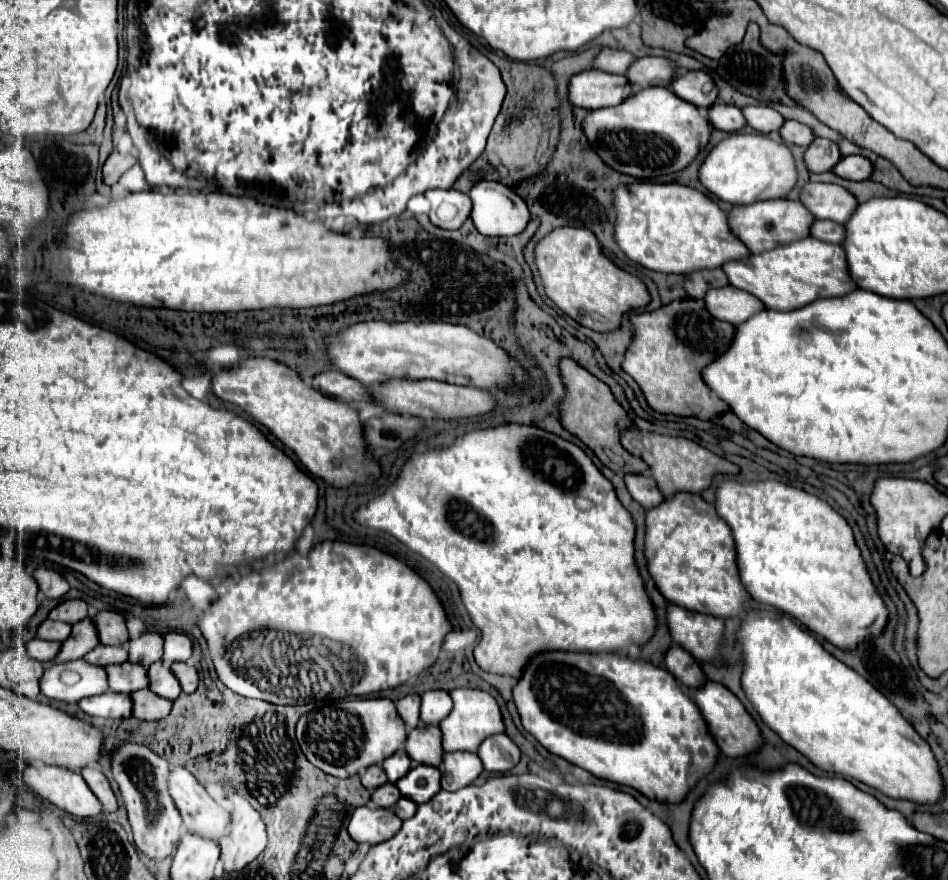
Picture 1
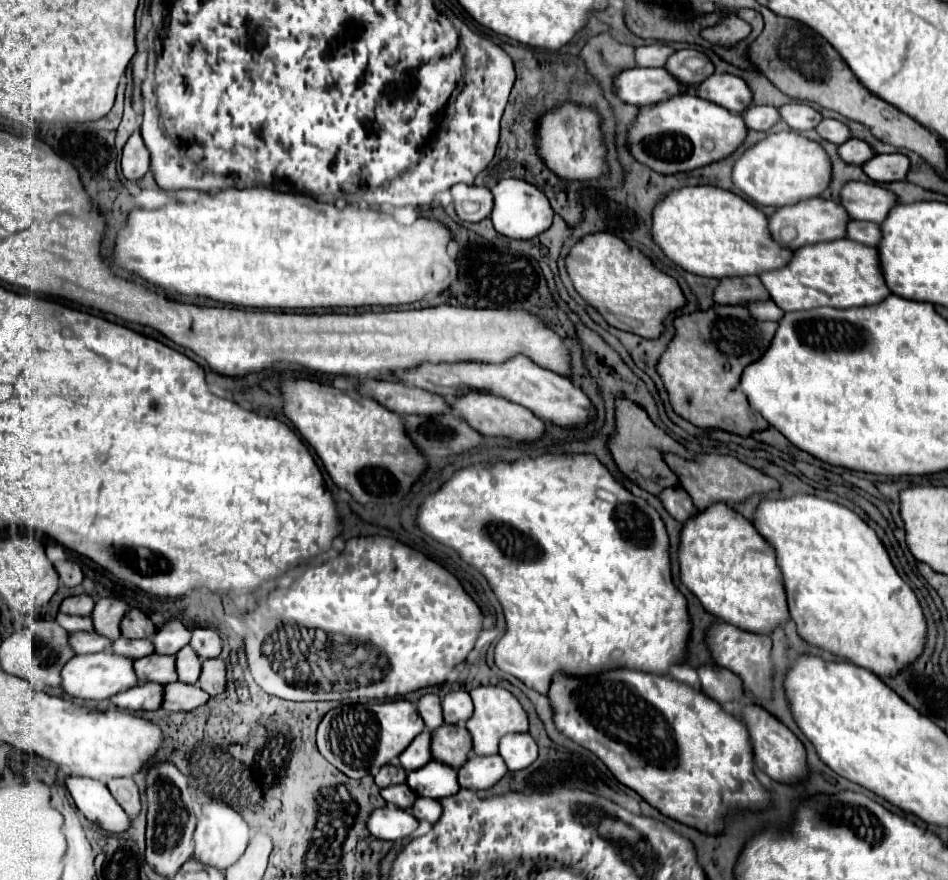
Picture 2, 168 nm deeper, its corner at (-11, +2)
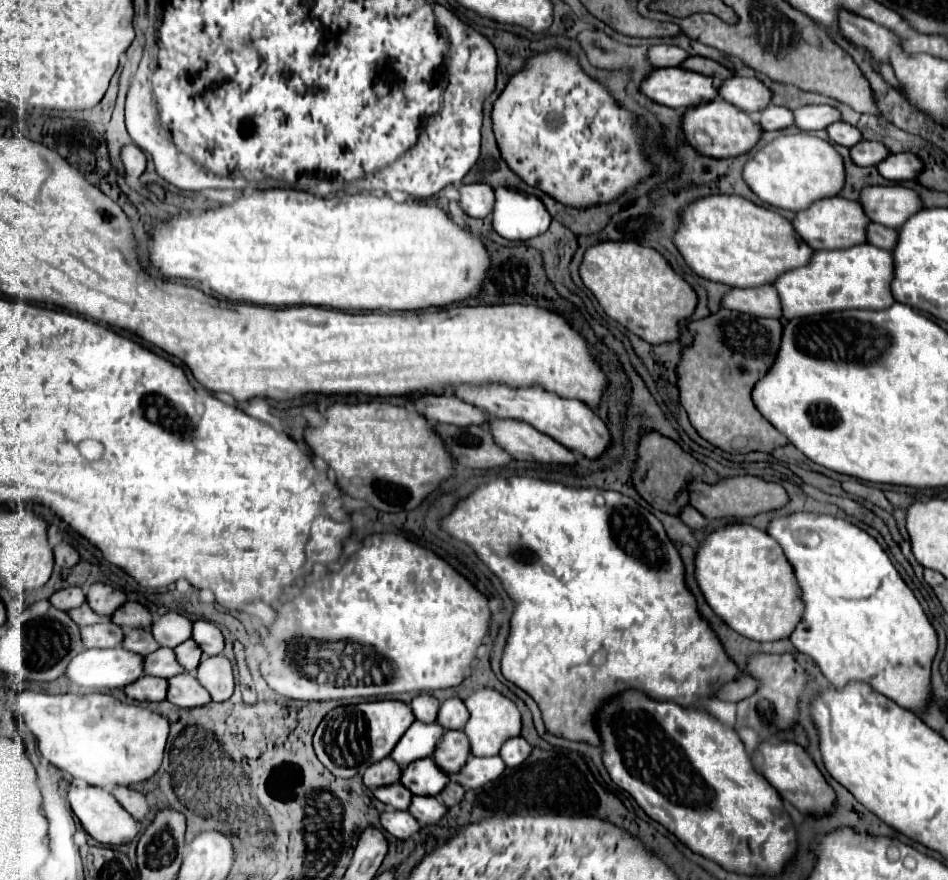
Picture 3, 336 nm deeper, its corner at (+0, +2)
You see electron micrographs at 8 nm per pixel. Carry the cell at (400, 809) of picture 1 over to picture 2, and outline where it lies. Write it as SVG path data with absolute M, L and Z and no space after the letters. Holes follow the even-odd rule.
M418 798L412 806L412 814L418 820L426 820L430 824L434 824L440 818L440 812L442 812L442 806L440 806L440 800L436 798Z

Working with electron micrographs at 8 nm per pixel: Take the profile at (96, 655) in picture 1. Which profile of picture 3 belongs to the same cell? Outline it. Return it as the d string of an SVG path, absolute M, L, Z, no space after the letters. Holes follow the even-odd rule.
M125 630L125 638L123 638L121 646L125 650L131 650L131 652L141 654L141 656L159 648L149 630Z

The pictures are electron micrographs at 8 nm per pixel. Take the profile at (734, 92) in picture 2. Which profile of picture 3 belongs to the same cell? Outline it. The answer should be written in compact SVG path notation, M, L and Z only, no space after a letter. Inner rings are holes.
M733 76L719 86L719 98L727 100L747 114L753 114L769 104L771 92L757 78Z

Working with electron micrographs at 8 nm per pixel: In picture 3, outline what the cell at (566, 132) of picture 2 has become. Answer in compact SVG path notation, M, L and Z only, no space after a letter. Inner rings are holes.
M559 50L533 58L533 62L525 66L525 72L509 82L493 104L493 130L509 168L529 186L547 192L567 206L585 208L597 202L611 202L651 172L651 164L639 152L639 128L633 124L633 116L615 106L607 90L583 74L575 58Z

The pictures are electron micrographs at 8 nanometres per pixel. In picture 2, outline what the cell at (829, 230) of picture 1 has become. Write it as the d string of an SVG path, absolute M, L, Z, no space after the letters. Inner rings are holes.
M852 220L848 224L848 238L852 238L854 242L860 242L860 244L876 246L876 242L880 242L880 226L872 224L872 222Z

